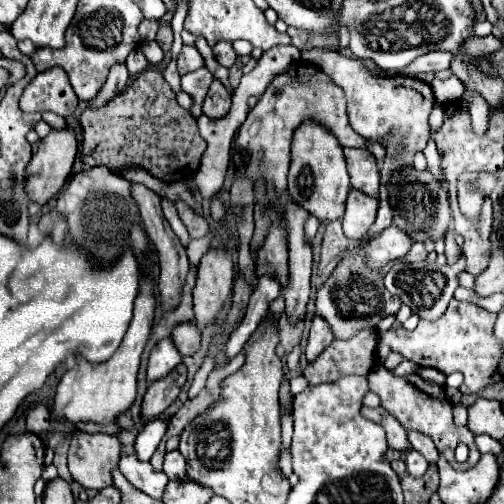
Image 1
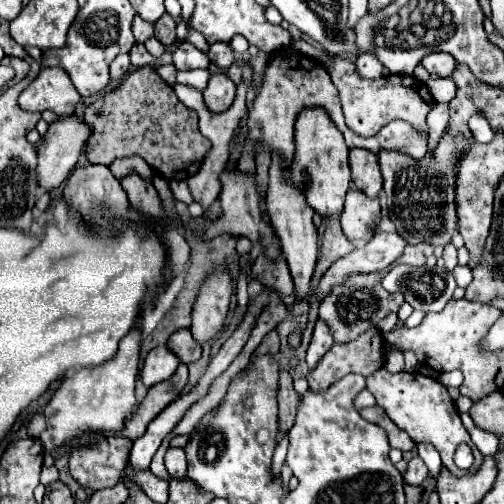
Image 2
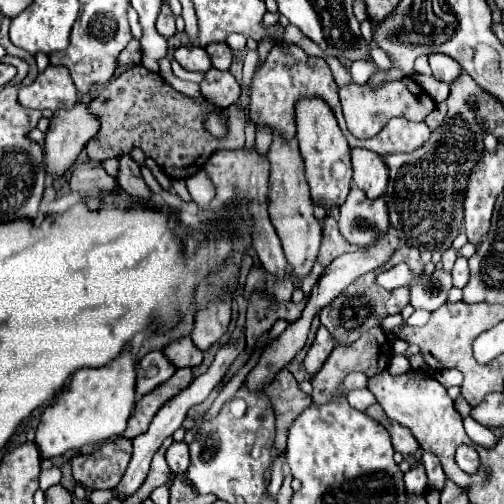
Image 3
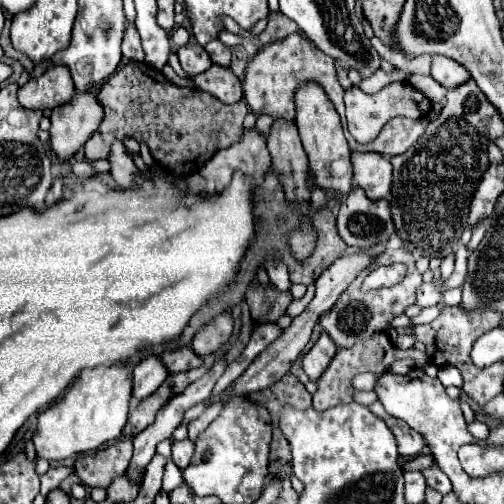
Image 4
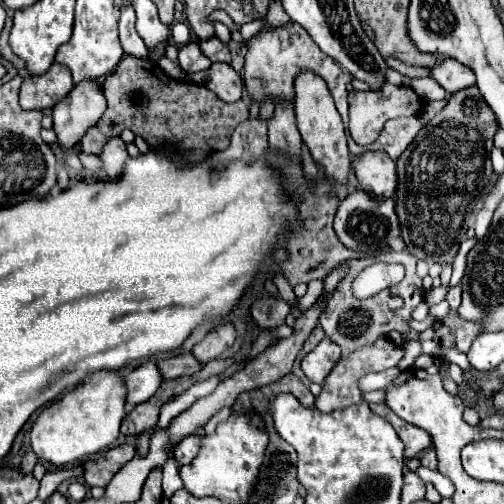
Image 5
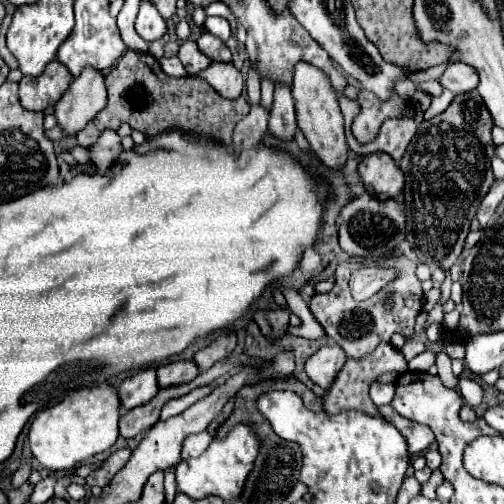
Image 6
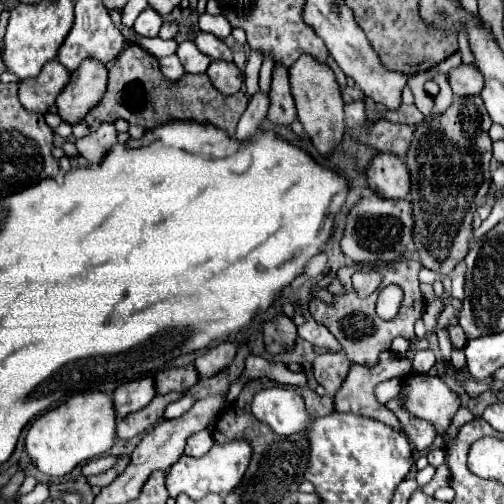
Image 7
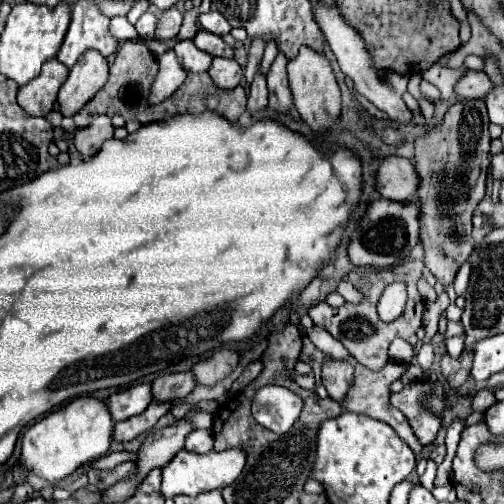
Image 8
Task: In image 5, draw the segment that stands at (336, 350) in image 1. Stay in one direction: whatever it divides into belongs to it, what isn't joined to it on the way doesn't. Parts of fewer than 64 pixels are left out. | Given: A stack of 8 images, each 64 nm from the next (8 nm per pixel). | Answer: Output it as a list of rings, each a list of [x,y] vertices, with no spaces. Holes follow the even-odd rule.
[[[386,336],[378,338],[372,346],[364,346],[364,348],[358,348],[358,350],[350,352],[350,354],[342,354],[342,358],[336,362],[336,366],[332,368],[332,372],[330,372],[328,378],[324,380],[322,392],[316,396],[316,404],[314,404],[314,406],[316,406],[320,412],[332,412],[332,410],[336,410],[336,408],[346,408],[346,406],[350,406],[350,404],[362,402],[362,400],[360,400],[362,392],[358,390],[358,382],[356,382],[356,380],[358,380],[360,376],[368,374],[368,372],[382,372],[382,370],[386,370],[386,368],[396,366],[396,364],[402,360],[402,356],[404,356],[402,346],[396,346],[396,344],[394,344],[390,338],[386,338]]]

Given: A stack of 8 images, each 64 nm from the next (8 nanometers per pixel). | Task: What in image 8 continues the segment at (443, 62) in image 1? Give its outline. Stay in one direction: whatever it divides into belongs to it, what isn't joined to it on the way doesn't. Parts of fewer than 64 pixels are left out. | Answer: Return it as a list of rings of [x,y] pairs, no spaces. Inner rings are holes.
[[[466,70],[464,76],[456,82],[454,92],[462,98],[484,98],[484,94],[492,88],[492,82],[488,80],[488,76],[484,72],[476,72],[476,70]]]

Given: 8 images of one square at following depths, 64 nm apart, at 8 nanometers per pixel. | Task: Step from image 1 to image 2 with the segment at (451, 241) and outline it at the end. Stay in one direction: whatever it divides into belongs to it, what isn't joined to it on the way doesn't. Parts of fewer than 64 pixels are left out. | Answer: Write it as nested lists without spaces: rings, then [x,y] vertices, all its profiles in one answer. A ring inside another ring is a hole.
[[[449,243],[444,247],[442,257],[445,262],[445,268],[453,270],[458,264],[458,249],[452,243]]]

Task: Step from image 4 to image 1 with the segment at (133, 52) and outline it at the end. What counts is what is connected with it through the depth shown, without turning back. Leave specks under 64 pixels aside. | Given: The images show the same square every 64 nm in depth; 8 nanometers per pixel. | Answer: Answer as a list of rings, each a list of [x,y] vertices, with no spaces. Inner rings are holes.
[[[124,64],[112,68],[112,72],[108,74],[104,86],[100,88],[100,92],[88,100],[88,108],[102,108],[104,104],[108,104],[112,100],[112,96],[120,94],[124,90],[124,86],[128,84],[128,70]]]

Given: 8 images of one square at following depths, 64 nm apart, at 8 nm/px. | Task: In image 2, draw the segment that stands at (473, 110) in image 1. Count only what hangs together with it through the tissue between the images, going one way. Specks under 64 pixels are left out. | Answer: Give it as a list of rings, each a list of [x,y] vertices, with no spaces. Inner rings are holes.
[[[480,112],[472,114],[472,118],[468,120],[468,126],[470,126],[470,132],[476,136],[478,142],[490,142],[492,136],[494,136],[494,130],[490,128],[490,122],[484,120],[484,116]]]

